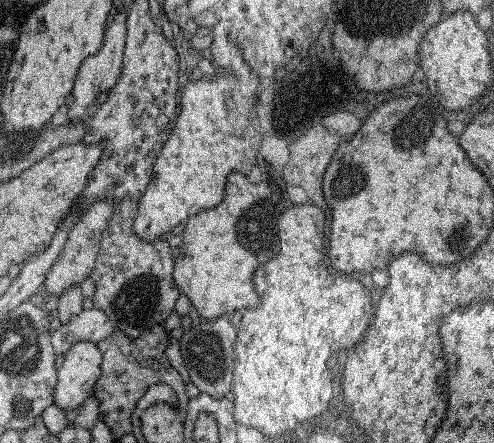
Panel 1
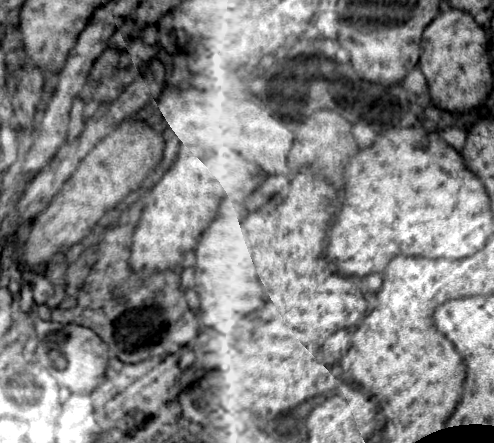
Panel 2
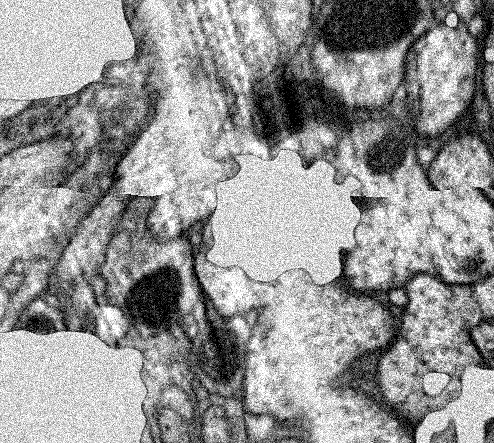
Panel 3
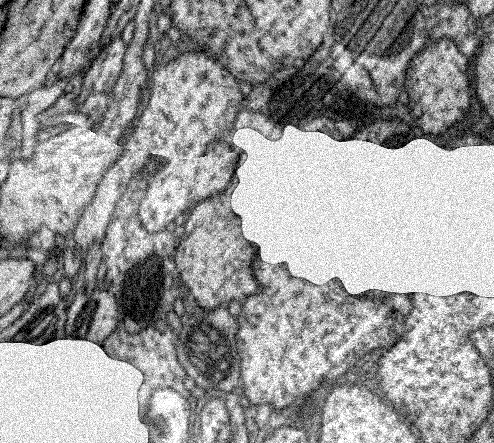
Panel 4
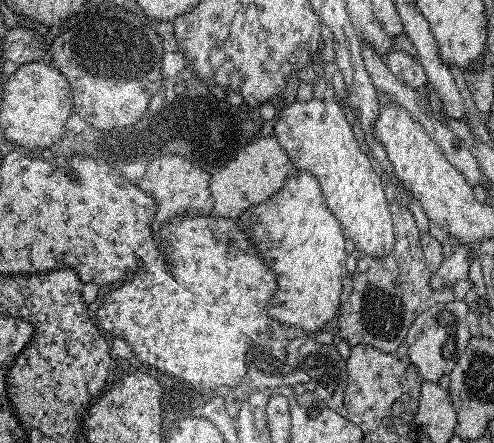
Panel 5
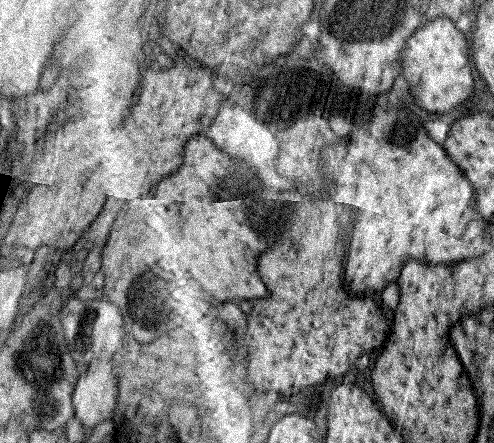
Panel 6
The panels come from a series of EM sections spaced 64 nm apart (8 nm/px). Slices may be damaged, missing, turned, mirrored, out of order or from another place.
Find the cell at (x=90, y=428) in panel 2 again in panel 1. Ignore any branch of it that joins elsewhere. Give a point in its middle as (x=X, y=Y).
(x=78, y=374)

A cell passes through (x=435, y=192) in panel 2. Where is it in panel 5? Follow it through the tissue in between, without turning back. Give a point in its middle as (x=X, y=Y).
(x=54, y=202)

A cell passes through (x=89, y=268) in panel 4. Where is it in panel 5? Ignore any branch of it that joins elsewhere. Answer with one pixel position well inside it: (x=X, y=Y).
(x=431, y=253)

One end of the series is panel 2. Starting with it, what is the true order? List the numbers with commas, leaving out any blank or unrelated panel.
2, 5, 6, 4, 3, 1

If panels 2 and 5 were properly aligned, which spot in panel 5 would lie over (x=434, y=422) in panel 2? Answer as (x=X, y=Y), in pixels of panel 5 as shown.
(x=38, y=436)

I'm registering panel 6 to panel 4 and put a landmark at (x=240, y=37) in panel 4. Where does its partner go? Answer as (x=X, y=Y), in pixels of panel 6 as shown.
(x=227, y=43)

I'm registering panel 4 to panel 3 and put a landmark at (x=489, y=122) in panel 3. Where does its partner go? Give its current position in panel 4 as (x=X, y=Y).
(x=488, y=123)

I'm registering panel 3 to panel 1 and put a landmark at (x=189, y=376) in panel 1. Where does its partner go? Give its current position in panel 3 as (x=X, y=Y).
(x=198, y=375)

